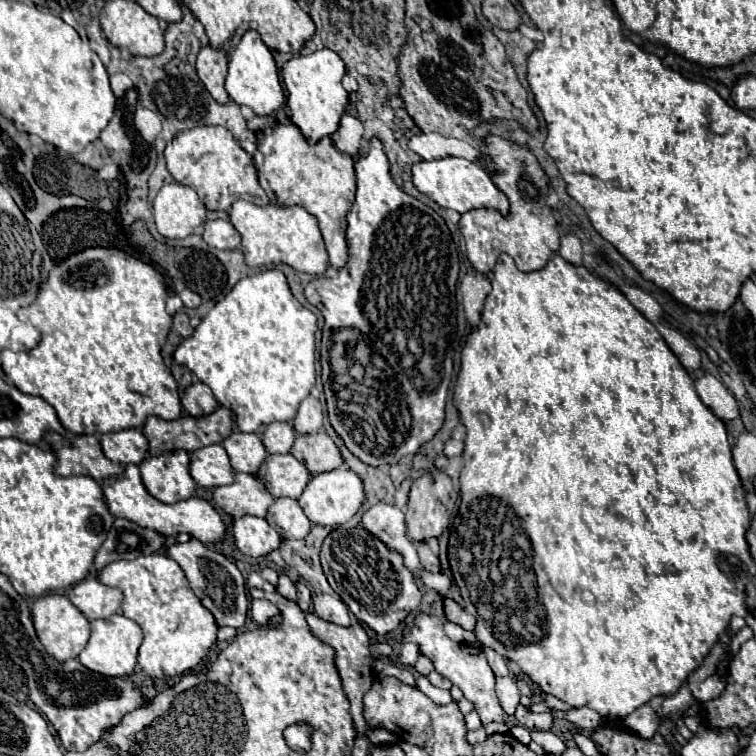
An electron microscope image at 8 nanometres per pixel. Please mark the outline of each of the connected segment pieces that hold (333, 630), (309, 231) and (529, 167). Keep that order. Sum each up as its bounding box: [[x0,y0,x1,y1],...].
[[307,612,391,734],[229,200,329,276],[459,136,559,274]]

